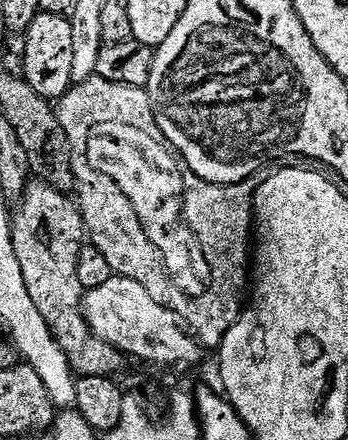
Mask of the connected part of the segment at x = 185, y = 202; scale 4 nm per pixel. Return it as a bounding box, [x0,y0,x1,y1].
[55,76,326,348]

